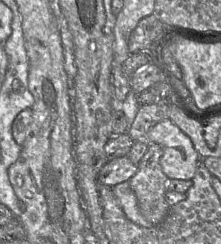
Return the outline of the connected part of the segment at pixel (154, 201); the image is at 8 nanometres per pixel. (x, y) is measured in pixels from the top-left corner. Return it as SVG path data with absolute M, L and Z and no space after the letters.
M155 143L148 144L148 150L138 164L138 170L128 181L134 192L143 217L154 227L166 218L170 206L165 201L168 180L160 165L162 148Z

